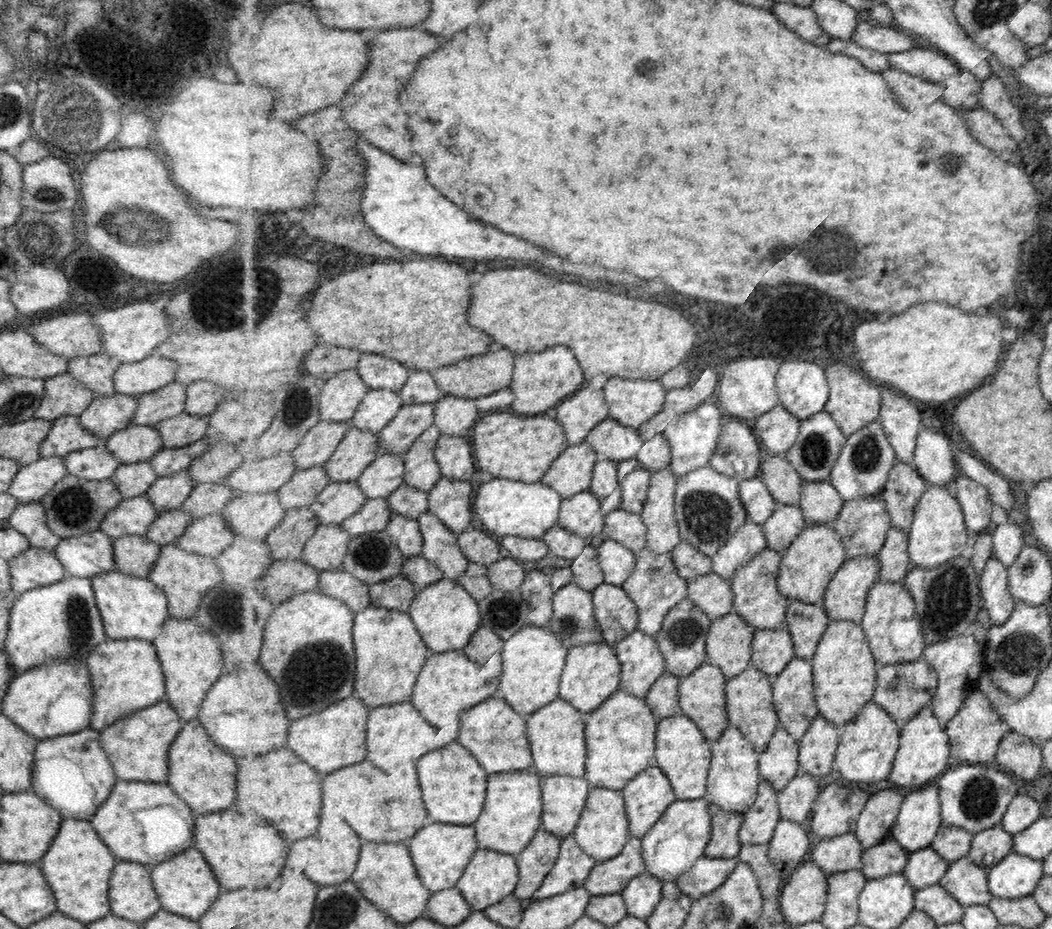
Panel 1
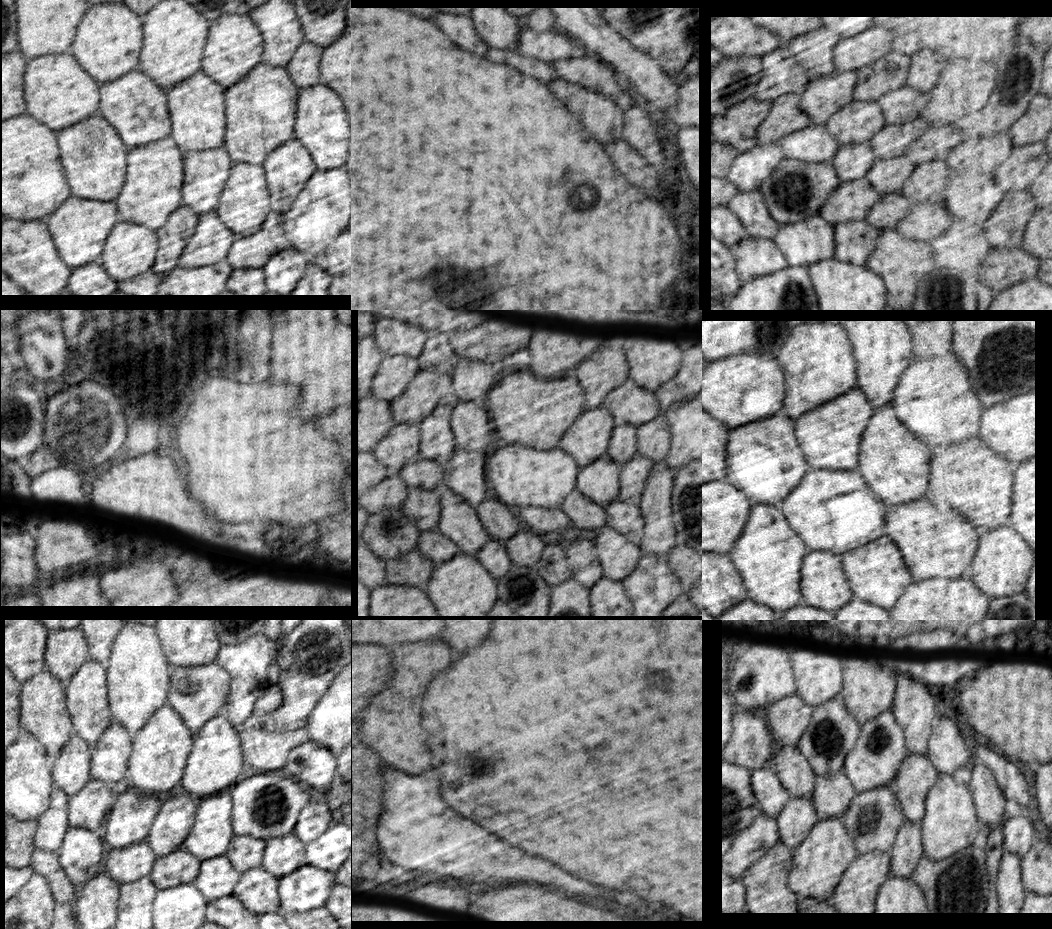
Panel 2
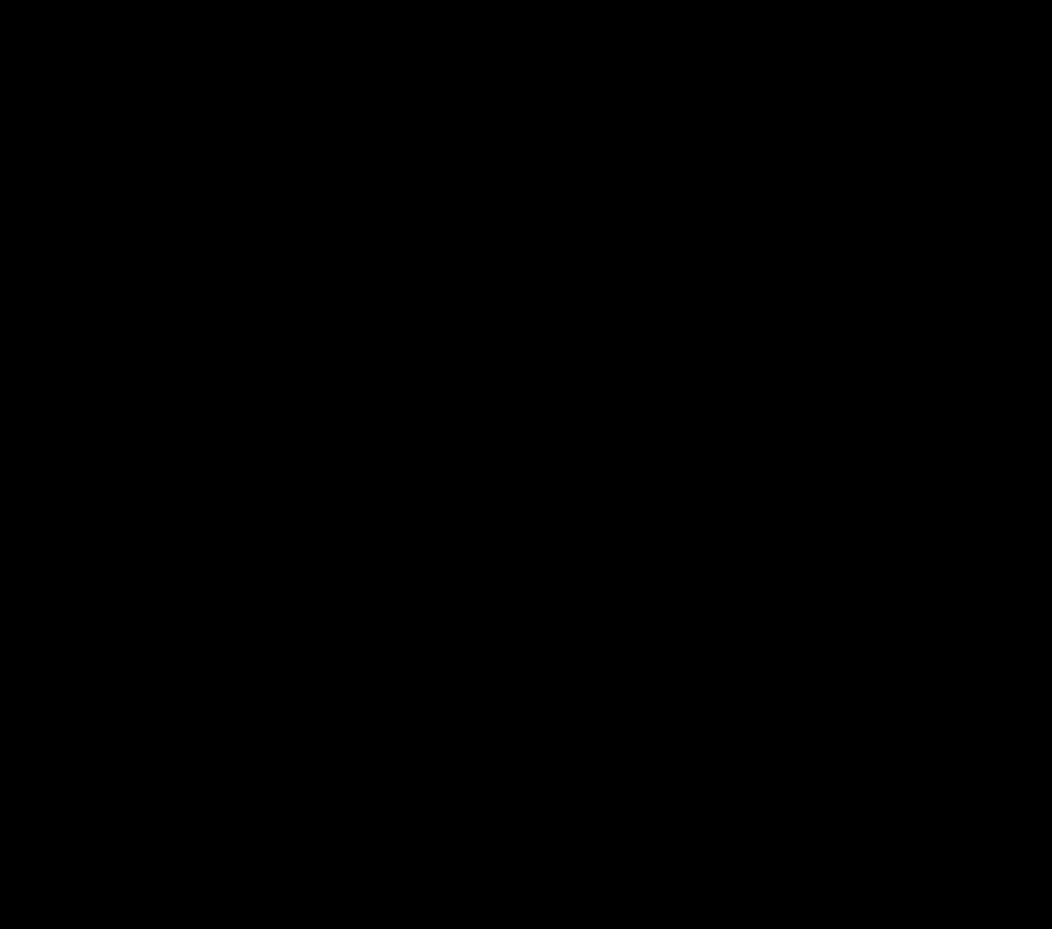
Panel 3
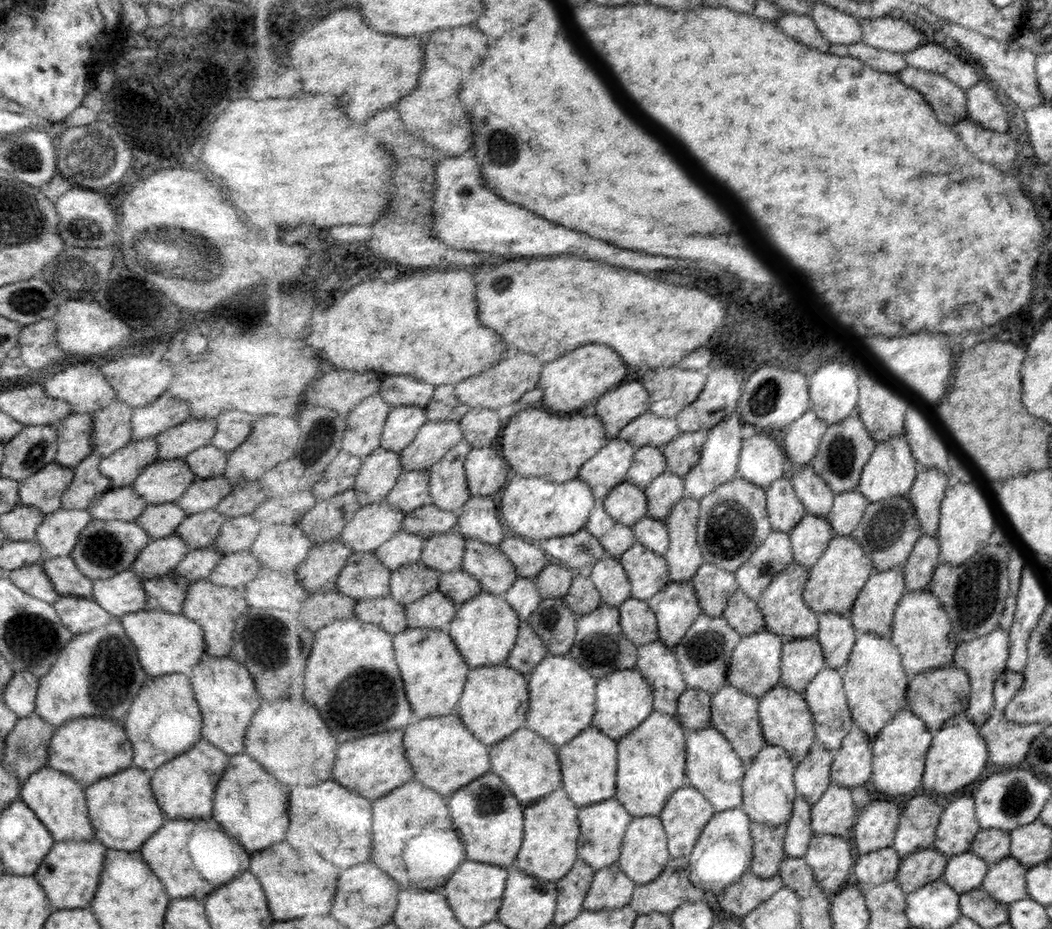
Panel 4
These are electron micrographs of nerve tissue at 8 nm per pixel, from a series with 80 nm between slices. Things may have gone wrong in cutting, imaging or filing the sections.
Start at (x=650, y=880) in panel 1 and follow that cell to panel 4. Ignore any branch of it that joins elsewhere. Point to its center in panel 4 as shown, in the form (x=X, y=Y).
(x=692, y=922)

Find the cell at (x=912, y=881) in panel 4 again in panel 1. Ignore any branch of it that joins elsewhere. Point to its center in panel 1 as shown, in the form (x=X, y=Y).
(x=890, y=858)

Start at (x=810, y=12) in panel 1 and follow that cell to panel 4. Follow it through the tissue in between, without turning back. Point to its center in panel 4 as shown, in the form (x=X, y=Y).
(x=802, y=27)

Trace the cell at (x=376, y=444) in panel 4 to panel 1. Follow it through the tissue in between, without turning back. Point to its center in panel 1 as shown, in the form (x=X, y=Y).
(x=341, y=397)

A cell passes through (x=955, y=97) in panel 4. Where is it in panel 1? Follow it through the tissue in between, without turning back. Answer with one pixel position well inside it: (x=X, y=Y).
(x=963, y=90)

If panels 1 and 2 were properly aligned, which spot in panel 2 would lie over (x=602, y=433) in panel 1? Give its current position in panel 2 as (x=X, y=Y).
(x=622, y=395)

